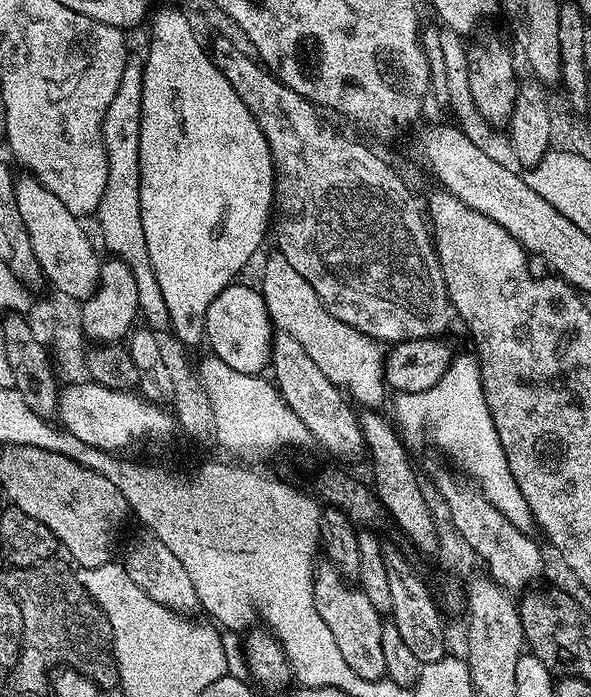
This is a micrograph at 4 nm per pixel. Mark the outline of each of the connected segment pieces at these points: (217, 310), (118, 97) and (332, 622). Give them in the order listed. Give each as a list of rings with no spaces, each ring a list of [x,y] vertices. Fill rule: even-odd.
[[[240,282],[227,285],[216,293],[214,302],[208,303],[203,320],[203,335],[209,344],[211,355],[222,358],[226,366],[251,376],[263,373],[272,358],[272,334],[274,325],[266,308],[264,297],[255,287],[247,288]]]
[[[129,55],[126,70],[122,74],[122,82],[118,86],[118,94],[114,94],[114,102],[110,102],[110,110],[106,110],[106,118],[102,126],[104,149],[108,159],[108,177],[106,190],[102,194],[100,204],[96,207],[94,220],[100,223],[100,236],[109,248],[111,255],[117,260],[126,262],[134,274],[134,282],[138,282],[139,315],[144,316],[153,329],[169,323],[168,301],[164,300],[162,286],[154,276],[152,259],[146,250],[146,230],[142,226],[142,202],[140,201],[140,131],[142,130],[144,65],[141,57]]]
[[[327,562],[315,565],[314,606],[318,606],[318,614],[322,614],[322,622],[334,634],[334,646],[342,650],[342,658],[346,658],[346,666],[358,674],[358,678],[382,680],[386,676],[386,658],[382,655],[382,626],[385,621],[382,614],[374,608],[373,603],[355,583],[349,582],[335,566]]]

